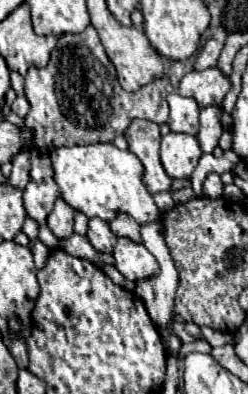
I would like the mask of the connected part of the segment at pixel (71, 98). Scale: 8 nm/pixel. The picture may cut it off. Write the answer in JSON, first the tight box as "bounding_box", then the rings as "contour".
{"bounding_box":[24,25,172,153],"contour":[[[92,25],[82,33],[60,35],[48,65],[44,69],[28,69],[24,79],[26,99],[30,101],[30,113],[24,123],[34,131],[36,147],[44,153],[52,153],[62,145],[112,143],[134,119],[148,119],[154,123],[168,121],[166,95],[172,91],[170,79],[160,77],[140,87],[138,93],[124,91]]]}

